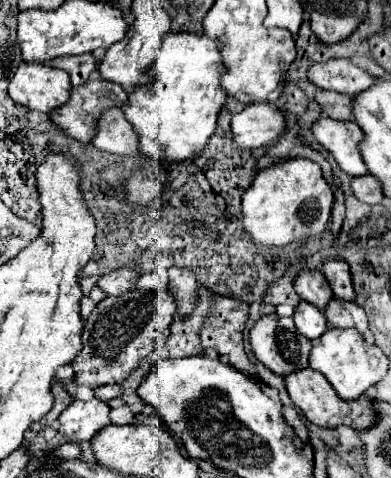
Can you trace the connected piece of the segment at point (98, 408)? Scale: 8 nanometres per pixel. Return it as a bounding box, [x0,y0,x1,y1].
[58,398,110,442]

